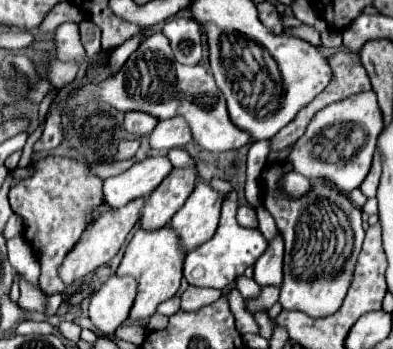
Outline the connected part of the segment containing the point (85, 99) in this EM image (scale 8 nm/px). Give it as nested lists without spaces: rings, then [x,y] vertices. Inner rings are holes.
[[[154,33],[146,37],[134,55],[128,57],[124,67],[106,81],[100,83],[88,83],[78,87],[74,93],[70,93],[66,103],[66,115],[72,113],[76,107],[88,105],[92,101],[108,103],[110,107],[118,111],[144,111],[148,115],[154,115],[158,121],[172,119],[176,115],[184,117],[192,139],[210,151],[228,151],[228,149],[240,149],[242,145],[250,143],[250,135],[240,131],[228,117],[226,101],[220,89],[214,83],[214,77],[202,67],[202,65],[180,65],[174,61],[170,43],[162,33]]]

